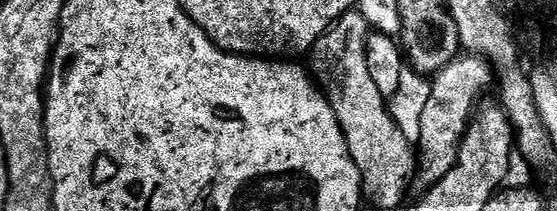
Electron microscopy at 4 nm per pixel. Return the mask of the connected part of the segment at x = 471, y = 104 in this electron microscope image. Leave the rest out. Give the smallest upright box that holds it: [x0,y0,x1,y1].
[414,55,494,191]

